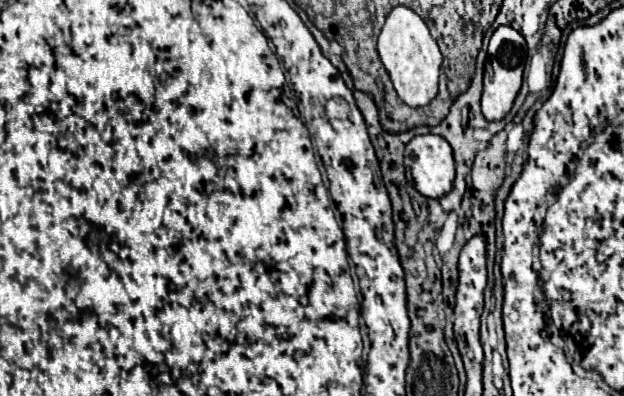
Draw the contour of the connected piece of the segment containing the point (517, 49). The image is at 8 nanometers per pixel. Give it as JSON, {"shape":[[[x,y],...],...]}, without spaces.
{"shape":[[[500,25],[494,31],[490,45],[488,45],[488,59],[486,59],[486,67],[484,67],[484,93],[482,93],[482,113],[488,121],[500,121],[510,113],[512,103],[522,85],[526,53],[528,53],[528,47],[526,47],[526,41],[520,35],[520,31],[508,27],[508,25]]]}

